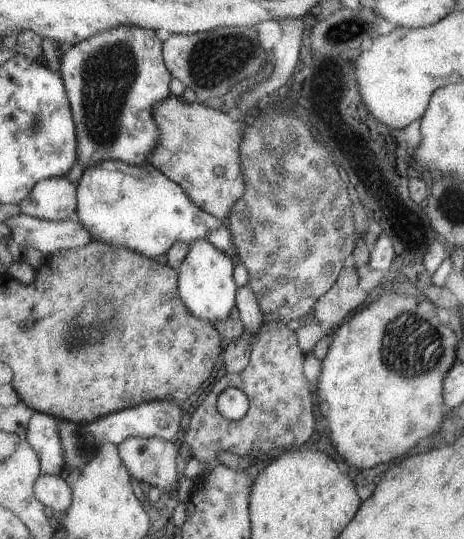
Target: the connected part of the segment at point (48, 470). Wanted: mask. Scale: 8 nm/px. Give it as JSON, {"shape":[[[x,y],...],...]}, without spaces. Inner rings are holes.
{"shape":[[[34,411],[26,439],[35,452],[38,452],[42,474],[62,475],[62,468],[65,467],[65,450],[59,421],[47,413]]]}

